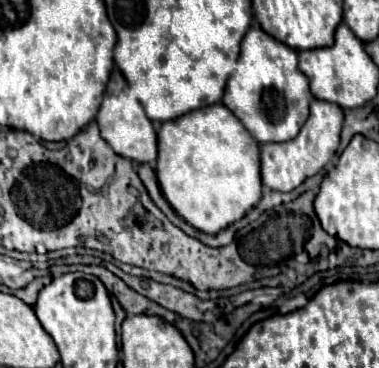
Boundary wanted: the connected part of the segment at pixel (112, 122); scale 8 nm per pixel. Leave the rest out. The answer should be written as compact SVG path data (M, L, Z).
M104 95L104 101L96 115L96 123L102 139L122 157L136 163L156 161L156 131L152 121L146 117L140 101L130 95Z

